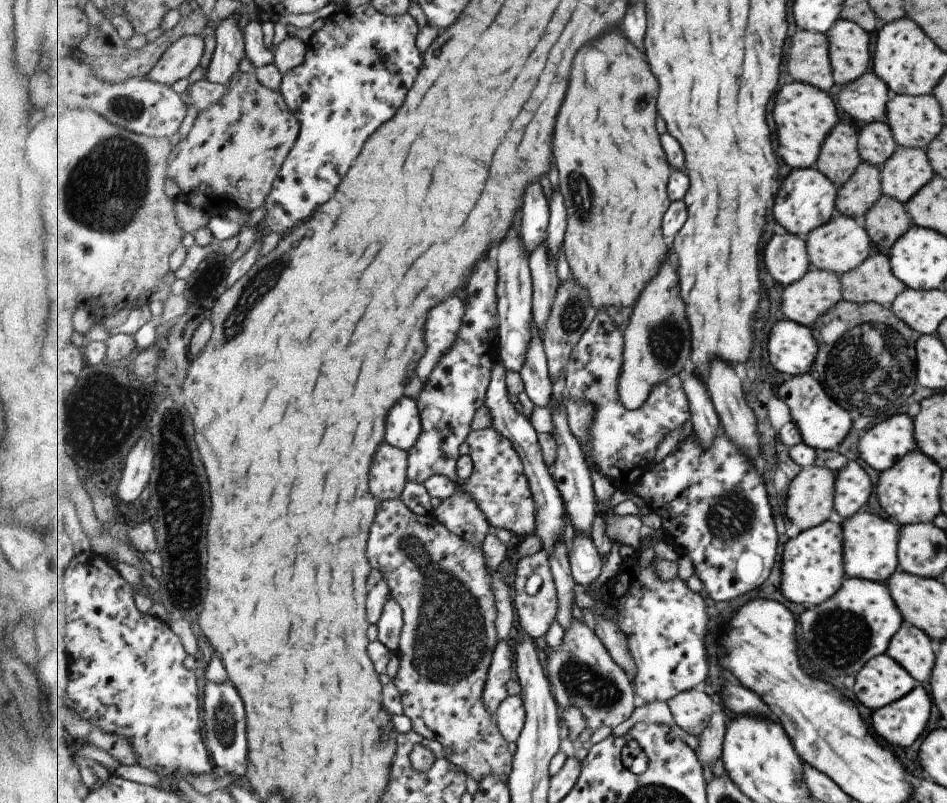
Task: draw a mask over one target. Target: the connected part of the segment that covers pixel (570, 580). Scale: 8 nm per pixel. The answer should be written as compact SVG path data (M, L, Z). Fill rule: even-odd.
M563 536L561 540L557 542L555 546L555 552L551 552L550 562L551 569L554 572L555 583L558 587L559 594L559 607L558 607L558 618L559 624L563 626L564 630L569 630L573 626L573 606L575 606L575 584L574 575L572 572L572 565L570 564L570 554L567 554L567 548L563 541Z

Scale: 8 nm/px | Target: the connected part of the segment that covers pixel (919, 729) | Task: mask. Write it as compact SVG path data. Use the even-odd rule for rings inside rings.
M919 683L897 701L891 702L871 714L871 728L891 746L908 747L925 732L931 698Z

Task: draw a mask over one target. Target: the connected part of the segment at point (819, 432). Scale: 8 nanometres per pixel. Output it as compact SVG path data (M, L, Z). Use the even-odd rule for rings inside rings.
M799 374L793 376L791 380L784 381L777 390L777 395L791 408L792 420L797 422L805 444L809 444L815 450L834 450L851 430L851 420L843 407L839 407L826 395L822 386L819 386L811 374Z

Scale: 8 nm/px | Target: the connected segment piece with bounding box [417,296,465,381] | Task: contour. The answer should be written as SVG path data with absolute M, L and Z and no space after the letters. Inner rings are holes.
M457 296L447 298L447 302L437 304L435 310L429 312L425 326L427 352L423 354L417 366L417 374L423 380L428 381L439 362L445 358L445 354L453 350L451 346L454 346L463 324L465 324L465 302Z

